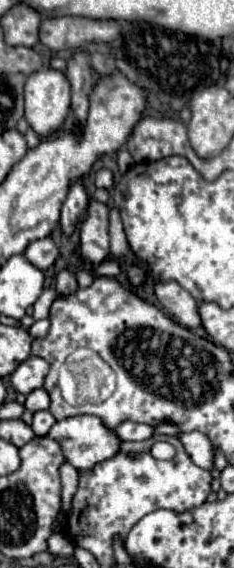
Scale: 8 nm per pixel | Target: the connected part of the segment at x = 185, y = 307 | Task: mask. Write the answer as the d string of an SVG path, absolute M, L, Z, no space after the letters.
M158 281L152 285L154 295L162 303L162 307L172 313L180 325L198 329L200 327L200 315L196 309L196 299L184 291L176 281Z

